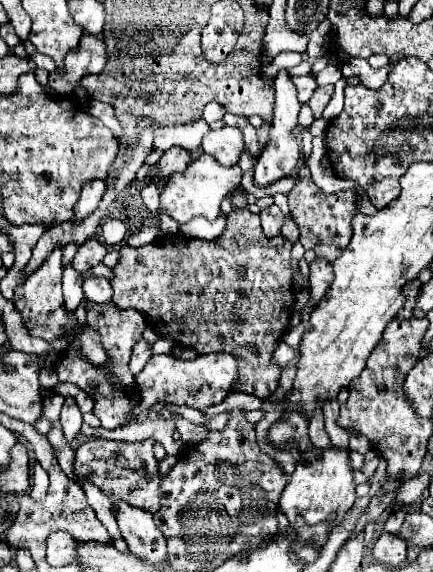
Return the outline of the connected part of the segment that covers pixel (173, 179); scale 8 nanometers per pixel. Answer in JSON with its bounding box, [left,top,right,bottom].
[158,154,242,224]

